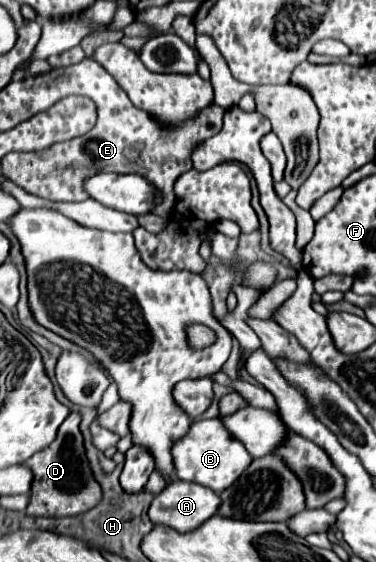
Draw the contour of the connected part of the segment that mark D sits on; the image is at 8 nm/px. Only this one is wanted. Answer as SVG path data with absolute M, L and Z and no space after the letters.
M70 412L70 416L60 426L56 440L46 450L34 454L30 462L24 462L34 472L30 504L26 508L28 516L76 516L88 512L102 500L102 488L94 480L90 462L86 458L80 420L82 418L78 412Z

